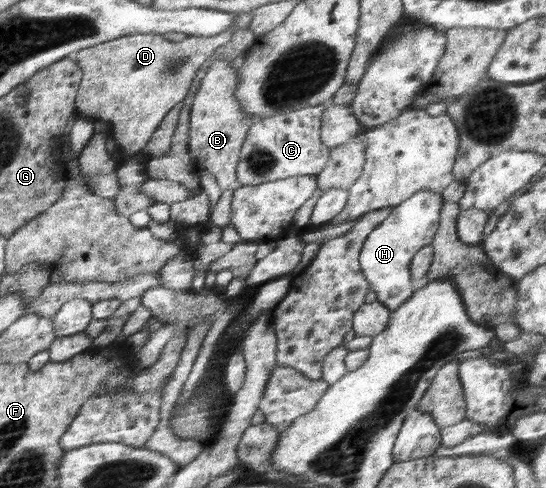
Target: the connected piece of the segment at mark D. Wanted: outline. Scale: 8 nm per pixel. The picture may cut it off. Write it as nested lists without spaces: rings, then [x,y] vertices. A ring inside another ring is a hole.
[[[229,28],[229,30],[213,36],[188,35],[181,42],[170,41],[162,34],[137,33],[118,38],[110,43],[83,49],[77,56],[84,72],[82,88],[78,94],[78,114],[94,122],[98,120],[111,122],[115,126],[113,137],[119,142],[125,159],[142,154],[142,149],[153,138],[154,132],[161,126],[162,120],[189,94],[199,68],[202,68],[202,65],[214,55],[215,51],[221,50],[231,42],[233,33],[234,30]]]

